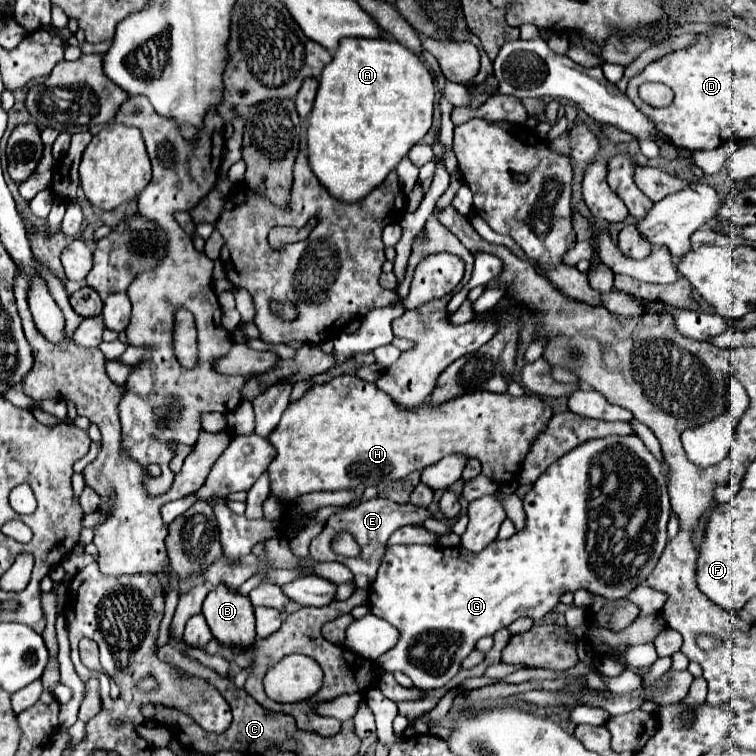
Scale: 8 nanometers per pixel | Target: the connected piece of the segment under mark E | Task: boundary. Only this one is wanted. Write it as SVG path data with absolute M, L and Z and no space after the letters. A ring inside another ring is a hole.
M367 499L367 501L361 501L357 507L345 507L343 511L331 515L323 527L323 531L311 541L311 547L309 547L309 553L313 559L317 561L339 561L343 563L345 567L349 567L355 575L355 579L359 579L357 587L359 589L369 589L375 573L367 571L367 569L377 569L379 563L381 563L381 557L383 557L383 551L385 551L385 543L387 539L391 537L393 531L397 531L399 527L405 527L405 525L423 525L427 519L433 519L433 515L429 513L429 509L423 509L423 507L417 507L417 505L399 505L399 503L393 503L389 499ZM341 531L349 531L355 535L355 539L359 541L361 545L361 557L357 559L349 559L349 557L327 557L327 551L331 551L331 539L335 533Z

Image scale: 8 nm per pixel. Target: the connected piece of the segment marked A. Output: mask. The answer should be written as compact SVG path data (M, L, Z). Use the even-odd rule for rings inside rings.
M387 37L341 39L331 63L323 69L321 81L317 83L317 79L309 77L303 81L297 93L297 111L300 118L309 124L309 165L321 185L341 201L357 201L357 197L365 197L365 193L371 193L371 189L375 189L399 165L409 149L425 137L433 119L433 101L435 79L425 63L405 45Z

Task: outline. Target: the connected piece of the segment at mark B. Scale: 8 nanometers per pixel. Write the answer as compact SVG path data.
M217 585L203 601L203 615L213 637L227 647L249 647L255 641L255 615L249 597Z

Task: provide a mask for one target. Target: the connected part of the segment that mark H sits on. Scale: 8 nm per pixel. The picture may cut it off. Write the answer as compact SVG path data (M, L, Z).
M341 375L327 383L315 385L299 401L291 403L285 409L277 429L269 435L269 441L277 449L277 457L267 469L271 479L271 495L279 501L293 501L299 495L313 491L357 491L359 487L385 487L393 481L405 479L413 471L423 471L427 465L433 465L449 453L477 457L483 465L483 473L493 483L507 485L517 479L533 437L545 429L551 415L551 409L537 395L513 397L509 393L497 395L489 391L465 393L441 405L425 401L417 409L403 409L387 393L377 389L375 383Z

